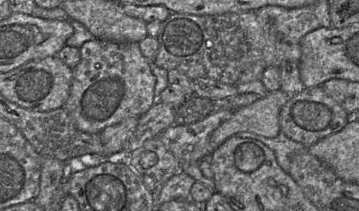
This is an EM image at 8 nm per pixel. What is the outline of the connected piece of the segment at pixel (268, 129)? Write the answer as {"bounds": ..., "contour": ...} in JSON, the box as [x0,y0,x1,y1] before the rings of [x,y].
{"bounds":[210,89,290,154],"contour":[[[279,89],[235,110],[232,117],[211,134],[210,154],[240,132],[252,132],[267,138],[278,136],[281,131],[280,111],[289,99],[290,96]]]}

